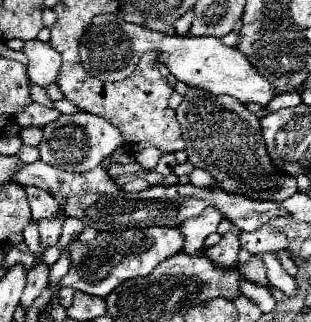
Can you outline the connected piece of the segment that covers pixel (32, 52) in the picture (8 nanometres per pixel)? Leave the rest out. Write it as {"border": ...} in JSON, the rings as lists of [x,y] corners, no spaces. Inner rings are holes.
{"border":[[[26,41],[22,53],[28,57],[28,77],[34,85],[40,87],[50,87],[56,83],[56,77],[60,73],[60,53],[56,49],[52,49],[50,45],[42,43],[42,41]]]}

